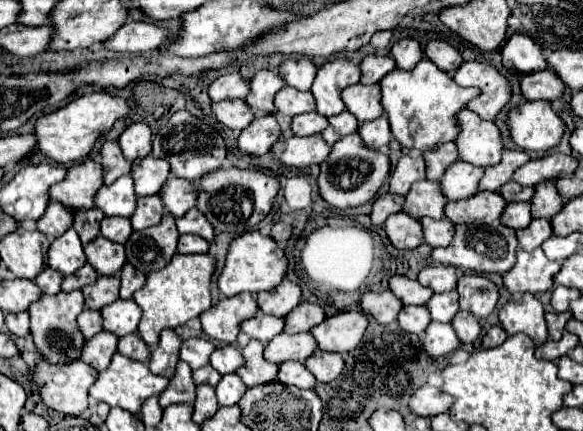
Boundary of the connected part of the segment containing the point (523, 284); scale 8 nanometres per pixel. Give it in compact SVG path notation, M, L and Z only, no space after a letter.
M535 248L533 252L517 250L517 264L503 274L505 288L509 292L517 294L537 294L547 292L553 288L553 276L561 270L561 262L549 260L541 248Z

